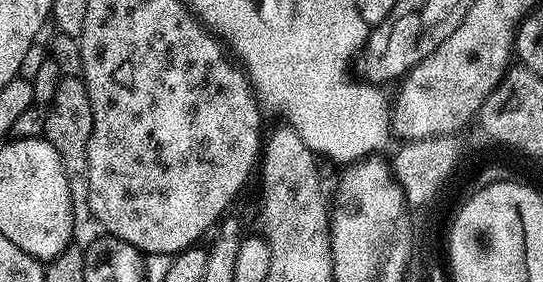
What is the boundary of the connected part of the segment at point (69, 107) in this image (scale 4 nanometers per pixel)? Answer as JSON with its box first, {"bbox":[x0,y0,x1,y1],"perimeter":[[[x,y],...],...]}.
{"bbox":[43,77,92,221],"perimeter":[[[62,77],[58,81],[53,100],[47,107],[43,137],[55,149],[55,153],[59,153],[67,177],[67,185],[71,189],[73,217],[77,221],[90,218],[89,190],[87,189],[87,141],[91,141],[92,128],[91,97],[87,97],[85,80],[80,77]]]}

